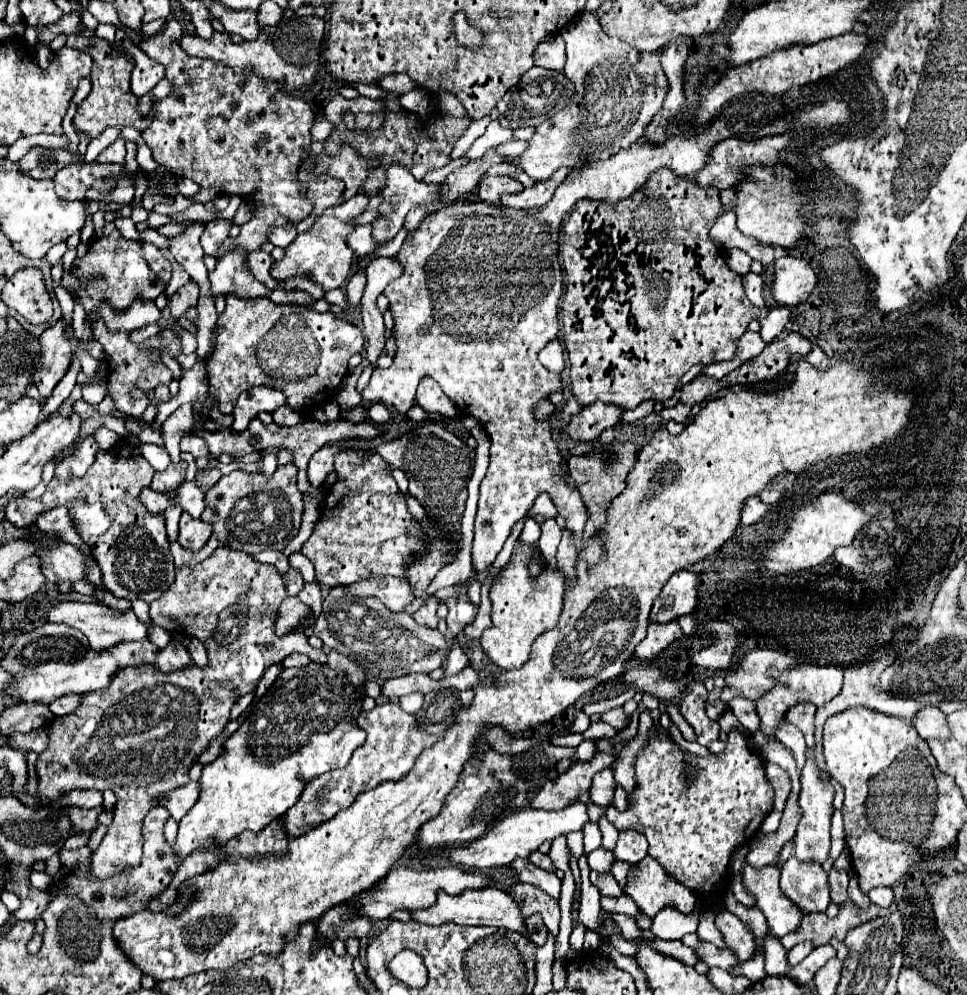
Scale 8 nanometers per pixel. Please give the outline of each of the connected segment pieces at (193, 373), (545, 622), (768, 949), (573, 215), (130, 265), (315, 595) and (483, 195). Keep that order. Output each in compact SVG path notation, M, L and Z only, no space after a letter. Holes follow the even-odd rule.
M197 361L183 377L179 383L179 395L171 397L167 403L159 403L159 413L155 423L163 423L167 421L167 417L181 405L185 403L205 403L207 397L207 377L205 377L205 363Z
M547 519L541 525L541 539L537 545L525 545L516 542L511 561L503 567L499 573L499 579L489 589L489 599L493 603L491 619L493 625L483 631L481 635L481 647L487 653L487 657L499 665L503 671L519 669L527 659L531 651L531 643L547 629L557 625L557 617L563 607L563 593L565 593L565 577L557 569L555 551L561 541L561 529L555 523L555 519ZM541 551L548 561L544 564L542 572L537 577L532 577L527 568L531 557L542 558Z
M767 933L765 941L765 973L767 975L785 975L787 973L787 951L781 941Z
M659 169L649 177L645 189L615 205L583 199L573 207L563 227L567 283L561 297L561 315L571 363L571 391L581 407L595 399L625 409L635 409L647 399L665 401L673 397L677 381L695 363L707 365L731 359L735 351L727 349L741 339L751 321L769 313L767 307L755 307L745 297L741 275L727 267L723 253L709 239L709 229L719 211L719 189L703 189L689 179L675 177L669 169ZM659 291L673 295L673 299L659 299ZM735 329L739 337L731 337Z
M105 223L103 233L91 241L81 259L73 261L73 267L75 271L63 273L61 287L85 307L87 315L93 315L103 303L111 303L115 311L123 311L131 307L135 299L143 299L145 303L155 301L163 291L163 285L151 275L151 269L141 255L139 241L123 239L113 223Z
M305 583L305 587L303 587L301 593L299 593L299 599L301 599L303 603L307 603L307 607L311 607L311 619L315 621L317 615L321 613L321 603L323 603L319 585L317 585L317 583Z
M485 177L479 185L479 199L495 207L503 207L503 193L519 193L523 189L523 183L517 183L513 177Z

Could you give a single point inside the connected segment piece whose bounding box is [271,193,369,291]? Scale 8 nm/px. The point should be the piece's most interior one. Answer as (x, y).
(321, 254)

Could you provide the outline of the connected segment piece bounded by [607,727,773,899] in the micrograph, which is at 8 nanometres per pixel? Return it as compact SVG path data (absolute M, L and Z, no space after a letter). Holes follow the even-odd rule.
M651 727L649 745L635 757L635 789L629 795L629 807L627 811L607 807L607 817L617 829L641 831L649 841L647 853L653 859L657 859L677 881L681 881L699 895L703 893L703 899L711 899L713 895L723 895L727 889L725 875L731 863L731 853L737 847L747 845L749 839L755 837L765 815L771 809L773 791L771 783L765 777L763 757L749 745L749 741L737 729L729 731L729 741L723 753L713 757L695 757L683 751L677 743L673 743L663 727ZM689 769L697 771L693 779L689 779L687 775Z

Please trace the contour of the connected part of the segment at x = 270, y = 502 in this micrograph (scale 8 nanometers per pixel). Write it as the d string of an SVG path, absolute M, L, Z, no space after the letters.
M295 465L277 467L271 477L251 475L239 469L221 477L221 481L211 491L207 491L207 507L201 515L203 521L213 525L213 535L203 549L191 553L193 559L189 565L201 563L217 547L231 547L249 555L267 549L283 551L287 543L297 535L303 513L303 495L295 485L295 477Z

